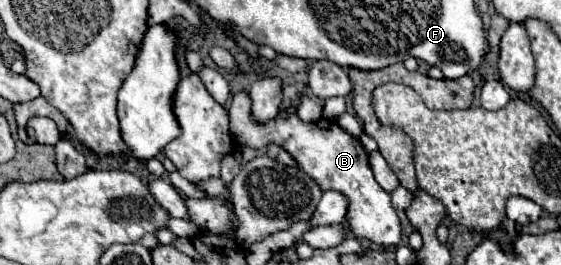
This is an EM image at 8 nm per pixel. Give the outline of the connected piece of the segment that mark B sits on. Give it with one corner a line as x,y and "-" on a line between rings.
238,91
232,95
232,105
228,109
228,115
230,115
230,133
236,137
236,141
246,143
252,149
262,149
270,143
280,145
296,159
298,167
306,171
324,191
336,189
350,199
346,219
348,219
348,229
356,237
386,247
400,243
400,219
390,203
390,195
376,183
368,167
368,153
362,147
360,139
346,133
332,119
318,119
314,123
304,123
298,117
294,105
278,113
274,119
258,123
250,113
252,111
250,105
252,99
246,91

